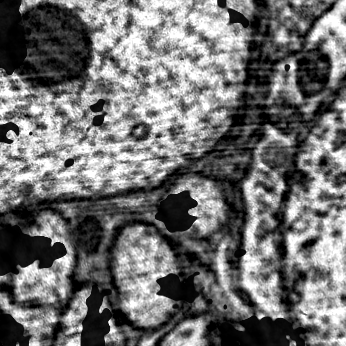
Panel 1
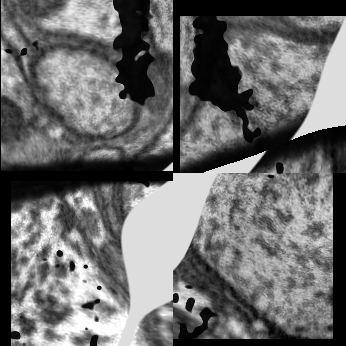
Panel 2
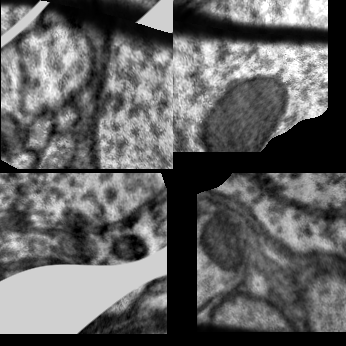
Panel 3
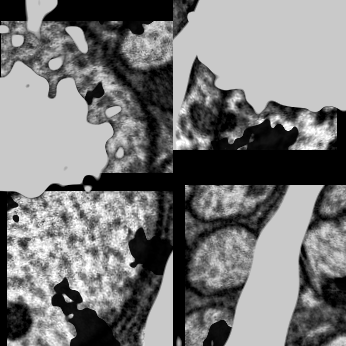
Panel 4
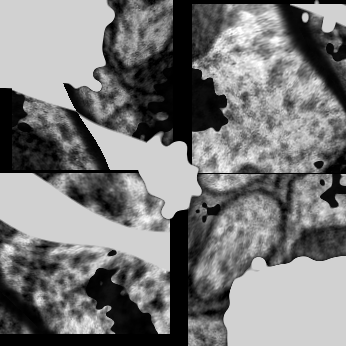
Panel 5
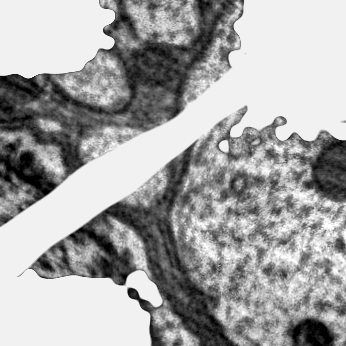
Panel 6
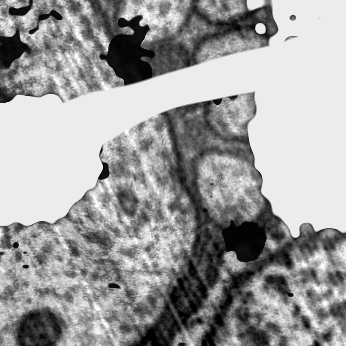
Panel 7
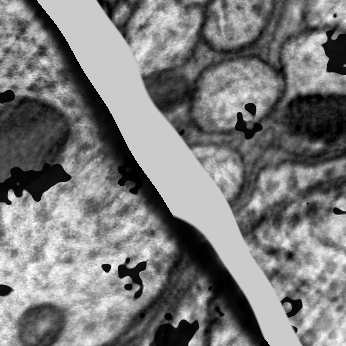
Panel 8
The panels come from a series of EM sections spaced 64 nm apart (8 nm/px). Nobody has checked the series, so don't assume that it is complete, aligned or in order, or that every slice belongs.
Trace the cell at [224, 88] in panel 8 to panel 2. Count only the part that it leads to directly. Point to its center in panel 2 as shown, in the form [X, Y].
[91, 101]

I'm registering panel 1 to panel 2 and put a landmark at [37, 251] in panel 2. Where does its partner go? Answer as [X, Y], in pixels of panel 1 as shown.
[345, 189]

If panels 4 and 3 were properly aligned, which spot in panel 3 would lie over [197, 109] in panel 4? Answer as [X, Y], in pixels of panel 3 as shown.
[73, 251]

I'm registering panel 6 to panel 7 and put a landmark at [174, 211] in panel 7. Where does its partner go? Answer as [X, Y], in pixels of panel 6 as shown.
[192, 193]

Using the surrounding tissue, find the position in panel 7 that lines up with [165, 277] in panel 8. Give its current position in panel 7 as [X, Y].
[161, 312]

